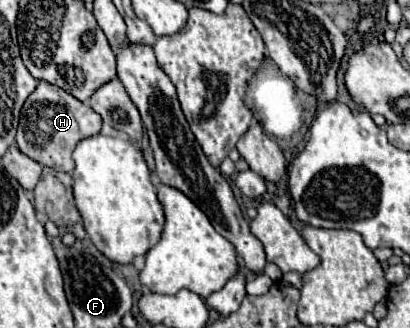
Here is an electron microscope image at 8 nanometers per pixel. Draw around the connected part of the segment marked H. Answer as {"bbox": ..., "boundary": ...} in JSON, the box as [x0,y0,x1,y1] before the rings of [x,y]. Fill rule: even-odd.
{"bbox":[16,81,102,173],"boundary":[[[40,81],[36,91],[26,99],[22,107],[16,143],[24,155],[38,161],[42,167],[52,167],[64,173],[72,173],[74,147],[78,145],[78,141],[98,135],[100,129],[102,129],[102,117],[92,107],[86,107],[82,101],[70,97],[70,93],[58,89],[56,85]]]}

